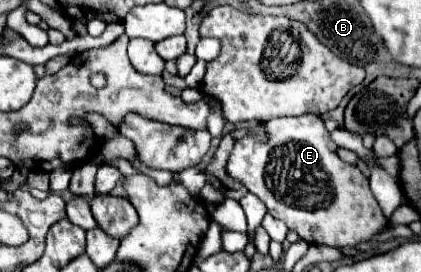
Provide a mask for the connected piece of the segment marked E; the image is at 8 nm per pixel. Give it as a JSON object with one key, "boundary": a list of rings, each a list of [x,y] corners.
{"boundary":[[[317,114],[279,116],[263,122],[267,140],[261,142],[255,136],[243,136],[235,142],[235,148],[227,162],[227,174],[247,186],[269,210],[271,216],[283,220],[289,230],[297,232],[303,240],[325,246],[359,246],[383,232],[389,220],[383,216],[377,200],[369,190],[369,178],[355,166],[337,156],[337,144],[329,138],[323,120]]]}

